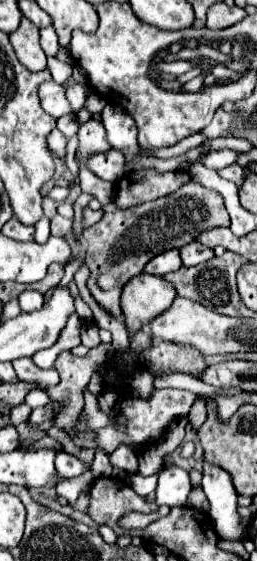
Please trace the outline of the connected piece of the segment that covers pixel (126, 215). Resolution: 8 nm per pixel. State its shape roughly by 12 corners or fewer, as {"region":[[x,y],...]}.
{"region":[[188,182],[84,230],[92,298],[122,286],[168,248],[230,226],[218,192]]}

